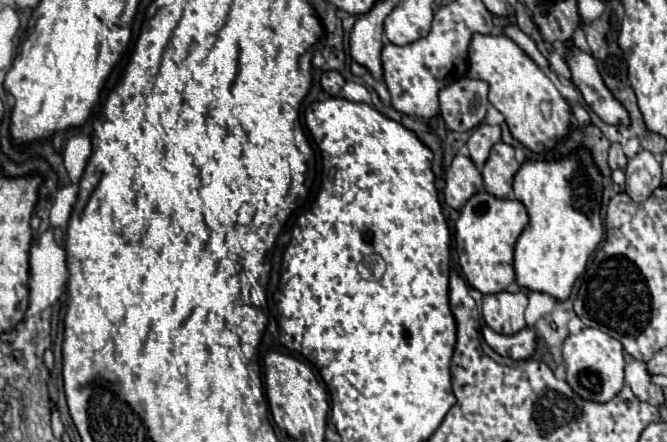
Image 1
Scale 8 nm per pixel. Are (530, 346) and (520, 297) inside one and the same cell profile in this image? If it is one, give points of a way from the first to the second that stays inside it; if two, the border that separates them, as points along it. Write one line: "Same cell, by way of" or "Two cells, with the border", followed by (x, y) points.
Two cells, with the border (482, 324), (488, 325), (492, 330), (500, 334), (507, 335), (518, 333), (527, 325)

